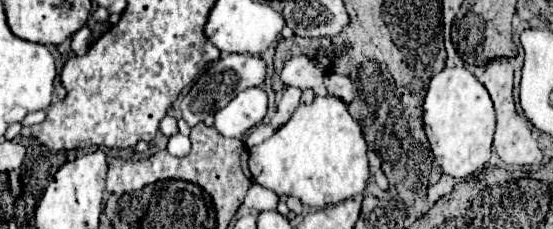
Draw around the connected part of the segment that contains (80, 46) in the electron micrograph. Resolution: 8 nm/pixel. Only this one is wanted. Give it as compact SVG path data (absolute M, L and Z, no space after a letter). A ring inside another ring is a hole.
M85 25L85 27L81 27L75 35L73 35L73 43L71 43L71 49L77 53L77 55L83 55L85 51L87 51L87 39L89 39L89 35L91 35L91 29Z

